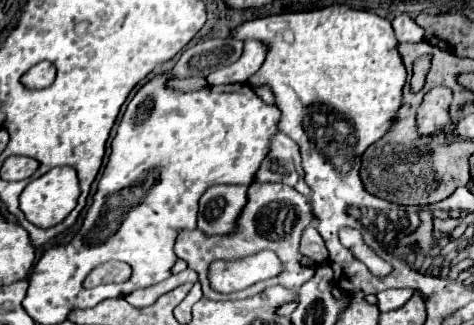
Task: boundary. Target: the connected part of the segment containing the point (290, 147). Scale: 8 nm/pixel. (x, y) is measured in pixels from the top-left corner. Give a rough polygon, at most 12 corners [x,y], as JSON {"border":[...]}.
{"border":[[286,134],[270,138],[256,182],[282,182],[310,196],[298,146]]}

